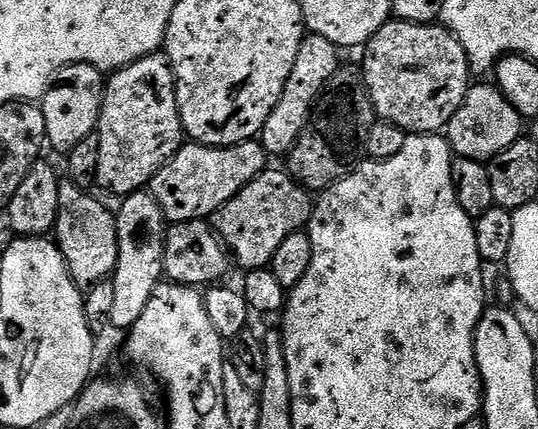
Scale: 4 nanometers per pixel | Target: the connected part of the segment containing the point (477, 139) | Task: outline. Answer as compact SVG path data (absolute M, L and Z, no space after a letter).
M480 83L477 87L476 84L469 86L458 113L454 113L454 117L448 122L446 138L459 158L491 161L498 153L510 149L510 145L522 138L522 117L516 112L514 105L506 101L500 88L488 83Z

